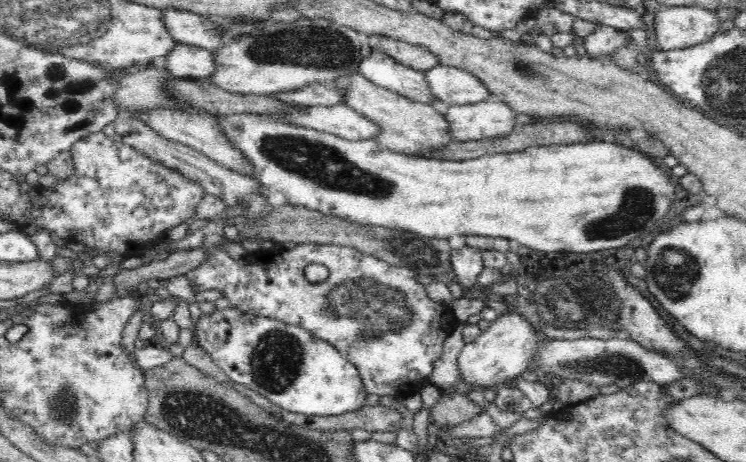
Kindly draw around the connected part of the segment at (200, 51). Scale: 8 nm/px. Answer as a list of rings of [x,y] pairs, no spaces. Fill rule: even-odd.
[[[177,43],[165,57],[164,68],[173,78],[199,80],[214,74],[214,52],[211,50]]]

